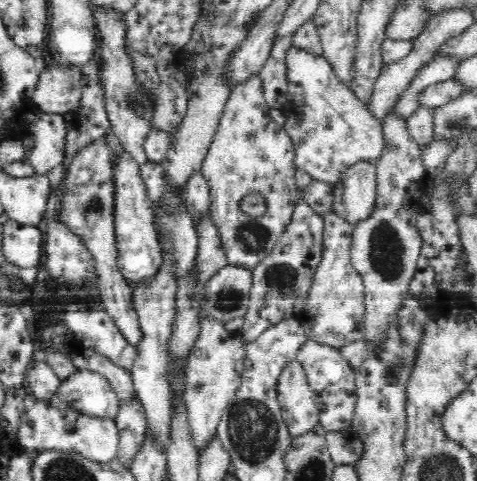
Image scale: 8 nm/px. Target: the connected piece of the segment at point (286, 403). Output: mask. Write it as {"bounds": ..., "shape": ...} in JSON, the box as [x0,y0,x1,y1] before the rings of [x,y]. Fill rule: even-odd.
{"bounds":[278,359,320,437],"shape":[[[297,359],[291,361],[278,380],[278,403],[291,437],[305,435],[320,422],[313,397],[314,392],[301,362]]]}

